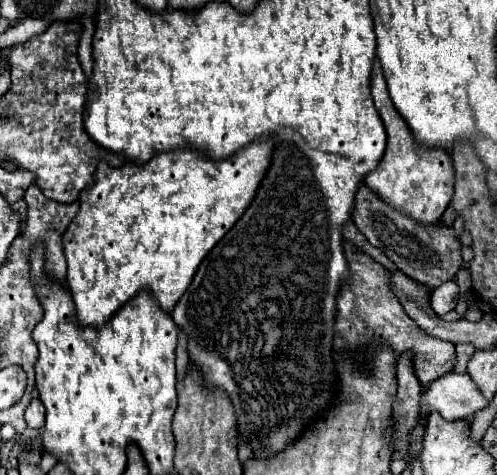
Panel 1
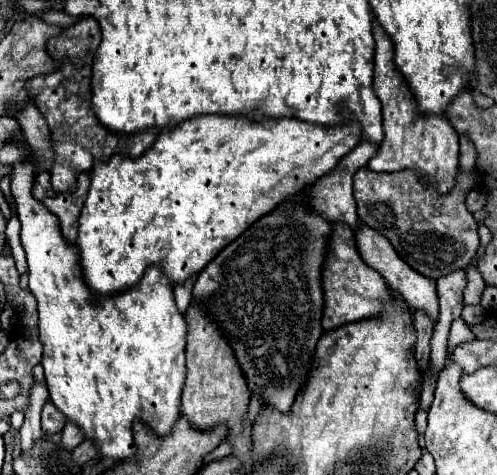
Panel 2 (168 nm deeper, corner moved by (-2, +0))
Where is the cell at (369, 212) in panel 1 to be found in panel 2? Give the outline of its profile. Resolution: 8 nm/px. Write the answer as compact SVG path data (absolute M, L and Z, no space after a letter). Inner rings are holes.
M360 168L354 174L358 218L386 236L408 266L422 276L438 280L454 270L466 268L480 246L478 224L466 208L466 194L478 184L478 178L478 172L458 170L454 188L448 194L440 194L414 170L376 174L370 168Z

